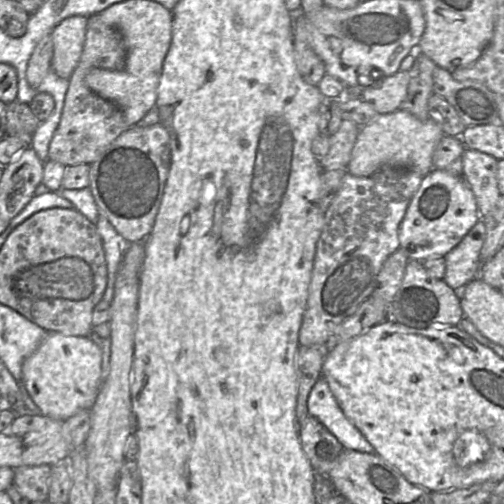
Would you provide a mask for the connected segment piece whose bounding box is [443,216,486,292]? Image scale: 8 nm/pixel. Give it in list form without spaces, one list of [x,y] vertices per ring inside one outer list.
[[[480,216],[460,243],[444,256],[446,271],[443,280],[454,291],[460,292],[478,277],[481,267],[480,251],[485,234],[486,228]]]

